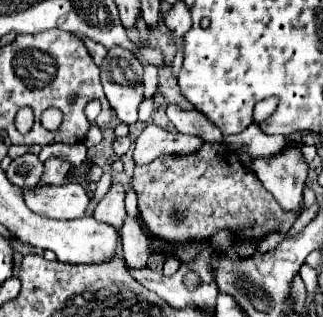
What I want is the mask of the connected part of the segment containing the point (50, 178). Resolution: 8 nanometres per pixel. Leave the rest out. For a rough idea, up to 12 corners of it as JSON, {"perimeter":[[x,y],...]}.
{"perimeter":[[45,161],[39,187],[63,185],[69,163]]}

